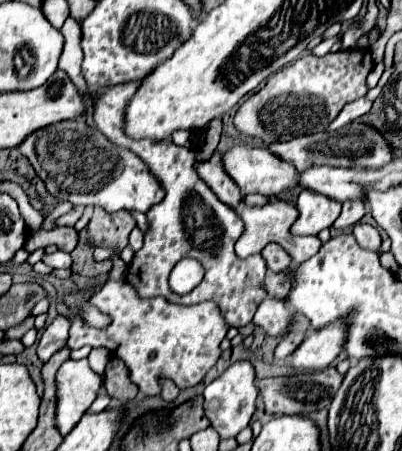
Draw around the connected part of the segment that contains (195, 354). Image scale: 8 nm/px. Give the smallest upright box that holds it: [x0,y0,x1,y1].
[68,279,230,395]

